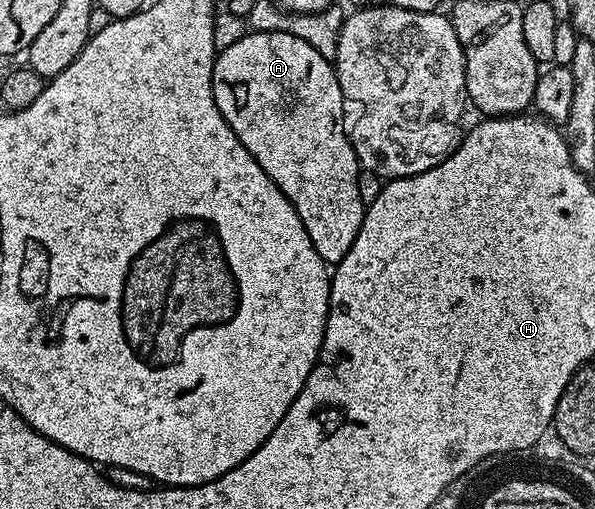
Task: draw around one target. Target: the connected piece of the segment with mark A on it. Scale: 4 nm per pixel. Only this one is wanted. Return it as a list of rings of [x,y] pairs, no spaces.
[[[251,31],[240,37],[236,43],[220,50],[213,65],[213,97],[221,117],[237,133],[241,145],[253,153],[257,165],[289,197],[313,241],[313,249],[324,263],[339,263],[349,253],[357,233],[361,229],[365,205],[361,193],[357,193],[359,180],[359,158],[343,129],[343,94],[335,76],[332,60],[321,57],[313,45],[301,41],[288,31]]]

